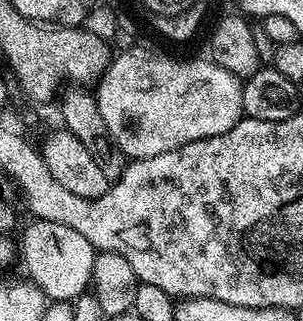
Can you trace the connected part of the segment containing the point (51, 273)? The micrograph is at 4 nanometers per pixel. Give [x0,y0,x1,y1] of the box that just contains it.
[20,219,96,302]

